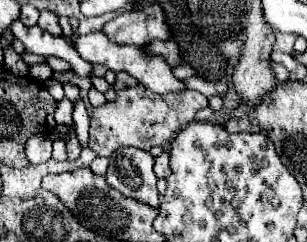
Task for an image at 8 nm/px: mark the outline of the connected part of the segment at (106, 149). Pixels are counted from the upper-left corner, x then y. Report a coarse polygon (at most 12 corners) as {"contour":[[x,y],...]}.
{"contour":[[124,88],[94,108],[90,148],[166,146],[194,122],[200,92]]}

